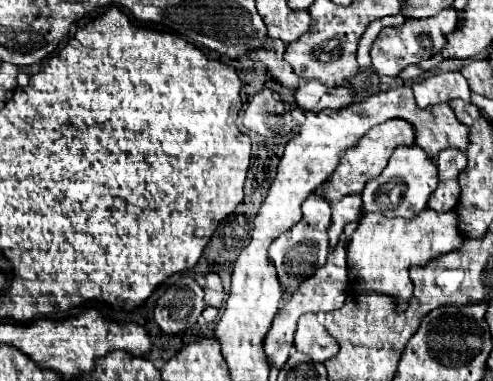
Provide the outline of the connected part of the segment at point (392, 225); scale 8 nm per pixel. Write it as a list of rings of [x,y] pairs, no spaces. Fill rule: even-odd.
[[[423,209],[413,219],[389,219],[381,213],[365,213],[359,227],[349,239],[347,249],[347,277],[353,291],[377,291],[389,293],[397,299],[397,309],[407,309],[413,295],[413,283],[409,281],[409,267],[427,265],[433,257],[449,253],[461,245],[465,237],[457,229],[457,211],[437,213]]]

